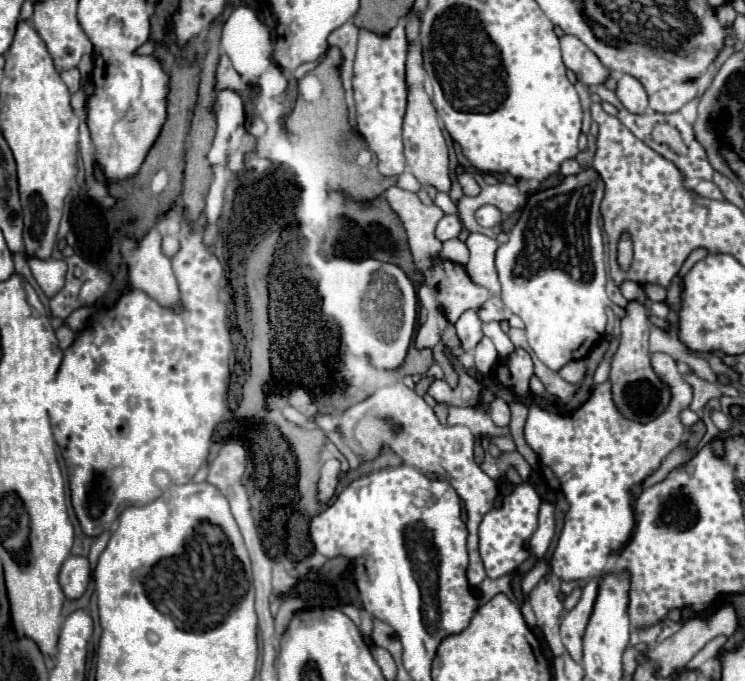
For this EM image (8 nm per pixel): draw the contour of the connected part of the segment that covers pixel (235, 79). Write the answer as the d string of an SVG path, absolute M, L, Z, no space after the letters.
M226 55L220 57L216 81L218 81L218 89L224 89L224 87L230 87L230 89L236 89L236 91L242 89L242 79L240 79L240 75L236 75L236 71L234 71L234 67L232 67L232 63Z

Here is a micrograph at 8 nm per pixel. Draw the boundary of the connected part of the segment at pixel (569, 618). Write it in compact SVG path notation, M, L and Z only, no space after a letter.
M600 577L590 579L590 581L586 583L586 587L584 587L584 591L582 591L582 599L578 601L578 605L576 605L572 611L568 611L568 613L564 615L564 619L562 619L562 623L560 623L562 643L564 643L566 651L570 653L570 657L572 657L574 661L578 661L578 663L582 661L582 637L584 637L584 629L586 629L586 625L588 625L588 621L590 621L590 615L592 615L592 609L594 609L594 601L596 601L596 597L598 597L598 581L600 581Z

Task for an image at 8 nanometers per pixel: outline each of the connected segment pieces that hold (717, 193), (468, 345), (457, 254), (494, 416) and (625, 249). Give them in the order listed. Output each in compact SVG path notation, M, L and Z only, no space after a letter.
M702 181L696 189L694 189L698 195L702 195L702 197L708 197L708 199L724 199L724 195L722 195L722 191L718 189L718 185L716 183L712 183L712 181Z
M466 311L458 321L456 321L456 333L458 339L462 343L464 351L470 351L478 345L478 341L482 339L482 321L478 319L476 311Z
M450 239L450 241L444 241L442 243L442 249L438 253L440 259L448 259L452 263L458 263L458 265L466 265L468 261L468 247L458 241L458 239Z
M496 397L490 403L490 419L494 421L496 427L508 427L508 423L510 423L510 409L508 409L508 403L504 399Z
M622 235L620 243L618 243L618 265L622 271L628 271L632 263L632 243L628 239L628 235Z

